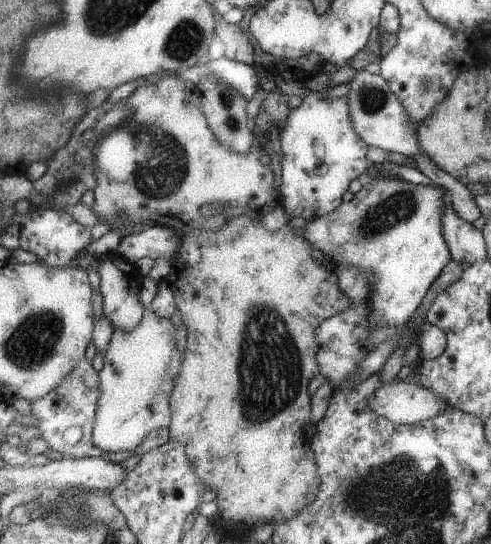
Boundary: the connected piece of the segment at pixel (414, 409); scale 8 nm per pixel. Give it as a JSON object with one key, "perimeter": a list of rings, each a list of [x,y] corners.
{"perimeter":[[[401,378],[391,380],[375,390],[367,404],[375,413],[394,423],[416,423],[451,408],[432,390],[408,384]]]}

